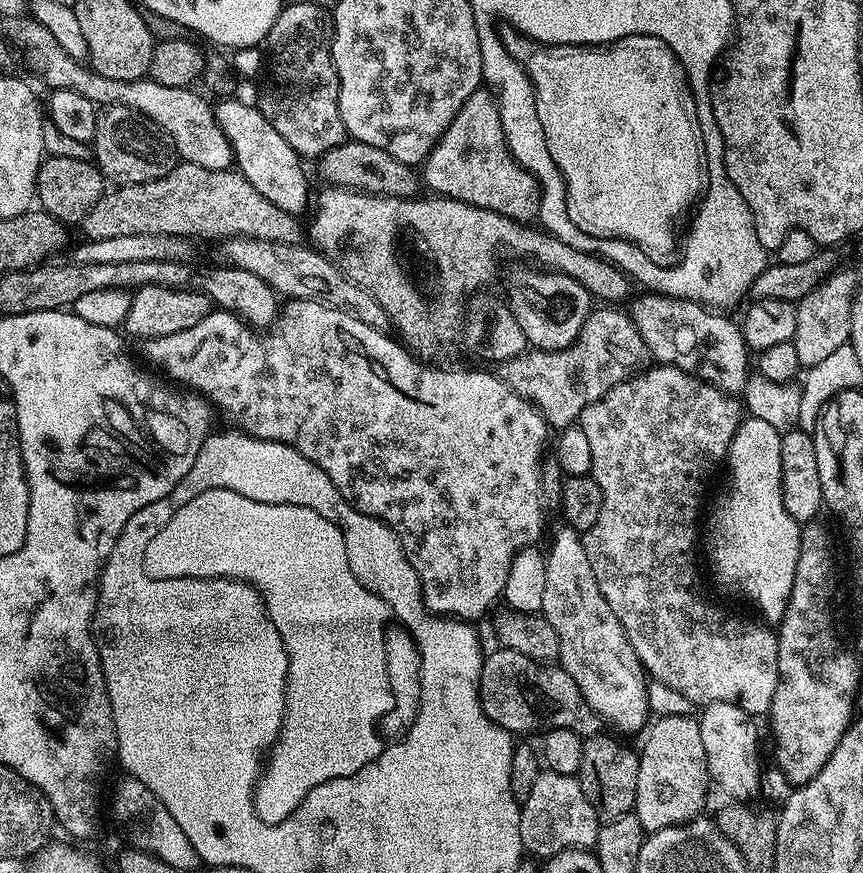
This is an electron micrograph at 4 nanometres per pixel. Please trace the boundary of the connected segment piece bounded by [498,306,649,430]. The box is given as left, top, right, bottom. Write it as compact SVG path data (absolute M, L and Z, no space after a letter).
M616 306L593 307L592 313L586 318L586 322L578 334L578 338L570 347L557 352L529 350L520 356L503 361L498 369L500 379L506 386L510 386L510 390L514 390L535 404L553 429L569 428L570 425L579 421L586 406L598 402L614 386L618 386L622 381L637 375L649 359L648 347L642 342L642 334L638 334L631 315L627 311L619 312L620 310Z

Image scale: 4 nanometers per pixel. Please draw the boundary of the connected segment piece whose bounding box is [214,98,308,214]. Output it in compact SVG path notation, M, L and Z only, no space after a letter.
M224 98L215 105L216 121L220 129L228 136L232 144L232 155L235 167L274 206L284 212L297 213L306 202L308 194L308 176L304 173L301 157L296 151L270 126L270 122L260 113L259 107L243 104L237 98Z

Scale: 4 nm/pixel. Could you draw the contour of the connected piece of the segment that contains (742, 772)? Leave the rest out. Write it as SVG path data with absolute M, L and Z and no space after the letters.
M714 702L703 705L698 719L702 730L702 746L706 746L708 775L728 798L752 798L760 792L760 732L756 729L757 721L738 706L730 702Z

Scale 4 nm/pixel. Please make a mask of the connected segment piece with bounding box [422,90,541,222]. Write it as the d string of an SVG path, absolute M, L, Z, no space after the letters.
M477 90L462 102L462 110L450 122L448 129L436 139L422 165L422 184L433 188L435 195L461 200L470 206L502 214L511 220L532 222L540 211L541 186L536 177L512 156L504 141L502 118L495 95Z

